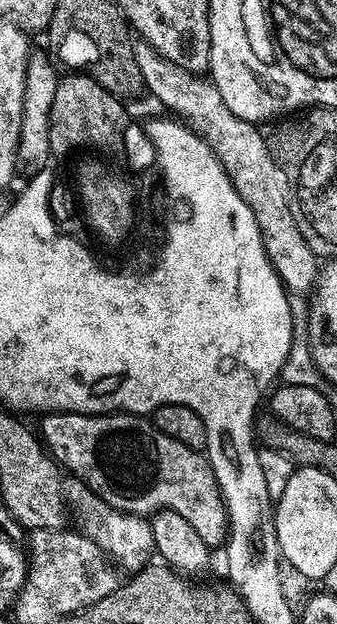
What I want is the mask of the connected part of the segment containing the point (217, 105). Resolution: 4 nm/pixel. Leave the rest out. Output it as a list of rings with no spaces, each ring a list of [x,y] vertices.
[[[148,42],[135,43],[137,65],[144,77],[146,93],[161,100],[167,112],[182,120],[193,133],[211,149],[221,168],[229,176],[235,191],[249,204],[261,232],[263,247],[271,267],[279,274],[284,287],[290,292],[306,295],[319,274],[320,259],[311,251],[305,237],[290,216],[286,204],[286,183],[278,164],[270,155],[264,131],[254,122],[233,116],[225,105],[221,92],[206,77],[189,72],[169,60],[165,60]]]

